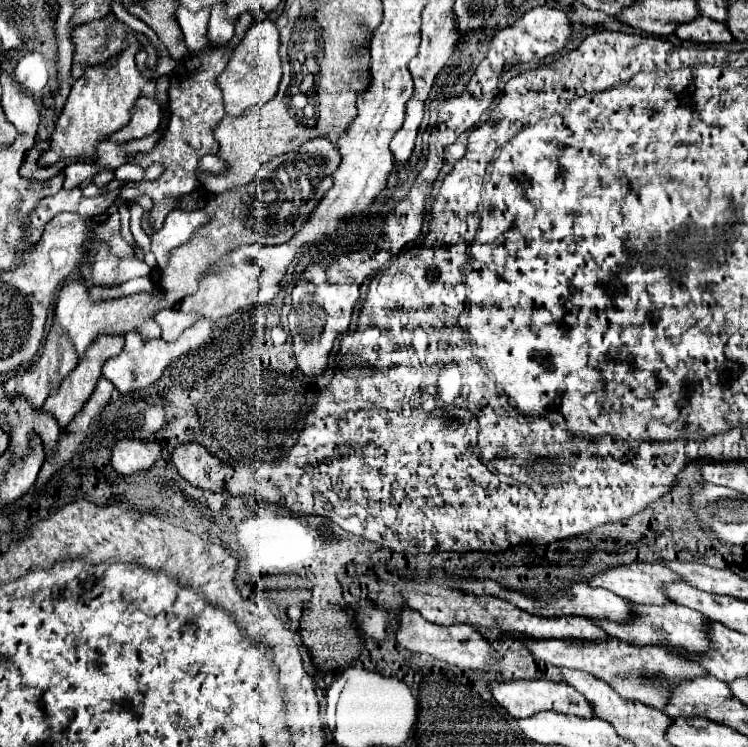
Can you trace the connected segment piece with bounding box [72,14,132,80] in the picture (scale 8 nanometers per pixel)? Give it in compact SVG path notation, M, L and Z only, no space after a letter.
M108 14L102 20L94 20L72 30L72 78L78 80L86 66L104 64L112 56L120 54L129 32L132 30L114 14Z

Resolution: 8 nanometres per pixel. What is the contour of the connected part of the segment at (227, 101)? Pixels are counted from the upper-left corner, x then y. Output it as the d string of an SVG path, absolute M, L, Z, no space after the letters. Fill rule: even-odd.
M262 20L262 22L254 22L248 28L244 40L232 52L224 72L216 78L216 84L220 86L224 96L224 110L228 116L242 116L246 114L248 108L264 106L276 96L282 78L278 48L280 48L280 36L274 22Z

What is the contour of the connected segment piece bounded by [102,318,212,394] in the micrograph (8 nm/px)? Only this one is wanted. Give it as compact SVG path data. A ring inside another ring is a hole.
M198 318L190 328L184 330L184 334L180 334L180 338L176 342L166 342L162 338L154 338L154 340L144 340L138 332L128 332L126 336L126 344L124 350L118 356L112 356L104 368L102 368L102 376L106 376L122 394L132 392L132 390L142 390L152 386L164 372L164 368L180 358L182 354L198 348L200 344L204 344L210 338L212 332L212 322L206 318Z

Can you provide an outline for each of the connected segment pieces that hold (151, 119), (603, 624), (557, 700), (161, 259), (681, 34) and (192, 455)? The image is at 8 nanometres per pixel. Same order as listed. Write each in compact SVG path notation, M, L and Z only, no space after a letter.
M138 98L132 106L130 122L116 134L110 134L108 140L128 142L134 138L144 138L148 134L154 134L158 124L160 124L160 106L154 102L154 98Z
M632 604L630 610L630 620L628 624L620 622L610 622L610 620L592 620L596 626L600 626L608 636L624 638L624 642L640 642L642 644L672 644L672 646L682 646L692 652L702 652L708 650L708 638L706 638L706 618L702 614L696 614L696 610L678 606L678 604L664 604L664 606L642 606L642 604Z
M494 680L490 684L490 694L502 708L506 708L506 712L512 718L528 718L540 710L554 710L554 712L572 714L572 716L580 716L580 718L592 718L592 710L588 706L588 702L584 702L584 698L580 698L580 694L576 694L576 690L572 690L572 686L568 686L566 682L550 682L550 680L498 682L498 680Z
M172 210L166 216L166 222L162 226L162 230L150 234L150 242L152 242L152 252L156 256L158 268L164 268L168 264L168 250L188 242L188 238L192 238L192 234L196 232L198 226L202 226L206 220L206 214L196 210L196 212L184 212L184 210Z
M698 16L692 22L686 22L674 30L674 34L680 40L690 40L690 42L732 42L732 34L728 34L728 28L722 22L710 20L706 16Z
M196 442L178 444L172 450L172 462L176 464L180 476L192 482L192 486L212 492L222 492L226 480L232 476L230 464L222 464L202 444Z

